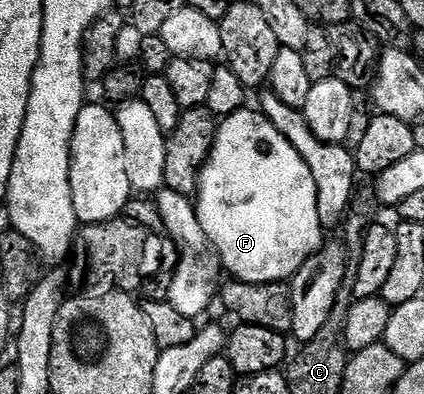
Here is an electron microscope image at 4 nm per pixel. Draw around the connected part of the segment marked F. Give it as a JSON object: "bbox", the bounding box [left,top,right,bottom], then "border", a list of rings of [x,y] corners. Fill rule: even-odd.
{"bbox":[194,108,326,284],"border":[[[245,108],[234,112],[230,117],[223,119],[217,125],[216,139],[212,145],[212,155],[208,157],[208,162],[204,165],[204,171],[200,174],[200,189],[194,198],[196,204],[196,215],[206,232],[206,236],[212,241],[212,249],[220,256],[221,267],[225,271],[232,273],[231,277],[238,282],[253,282],[262,284],[263,282],[283,282],[287,283],[306,264],[306,260],[315,254],[326,241],[326,231],[319,222],[318,214],[318,192],[311,175],[310,168],[307,167],[306,160],[299,155],[290,140],[286,138],[278,128],[272,124],[264,113],[259,109]]]}

